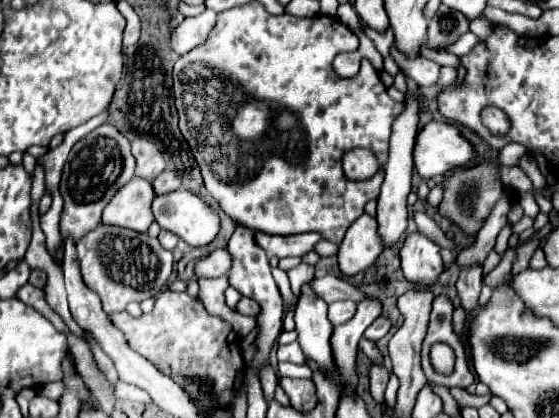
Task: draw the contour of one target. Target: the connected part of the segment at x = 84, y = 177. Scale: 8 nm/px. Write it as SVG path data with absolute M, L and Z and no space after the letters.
M102 124L84 136L72 150L62 170L60 194L64 198L64 210L60 218L60 234L62 240L56 248L54 262L62 264L64 240L72 238L76 244L84 232L90 232L100 224L100 216L104 206L112 200L112 196L134 176L134 156L130 154L130 142L126 136L116 132L112 124Z

